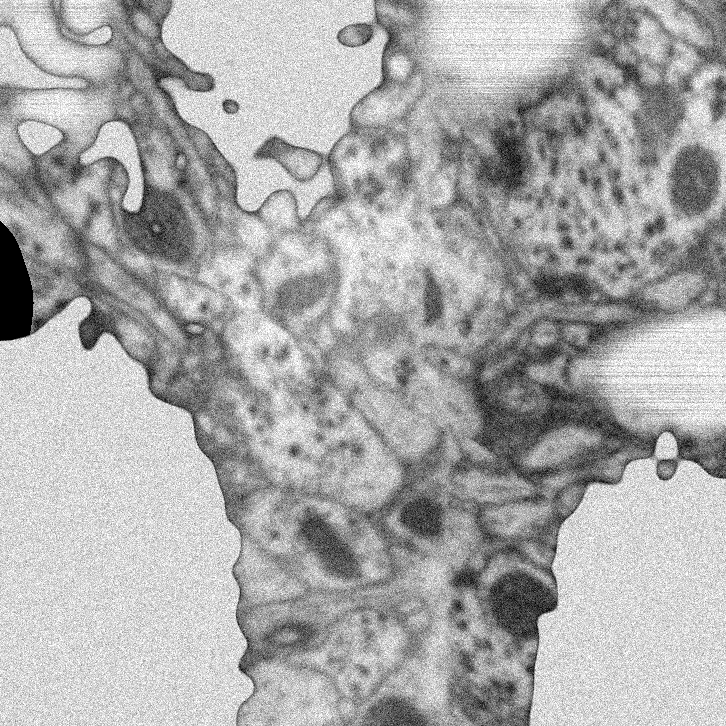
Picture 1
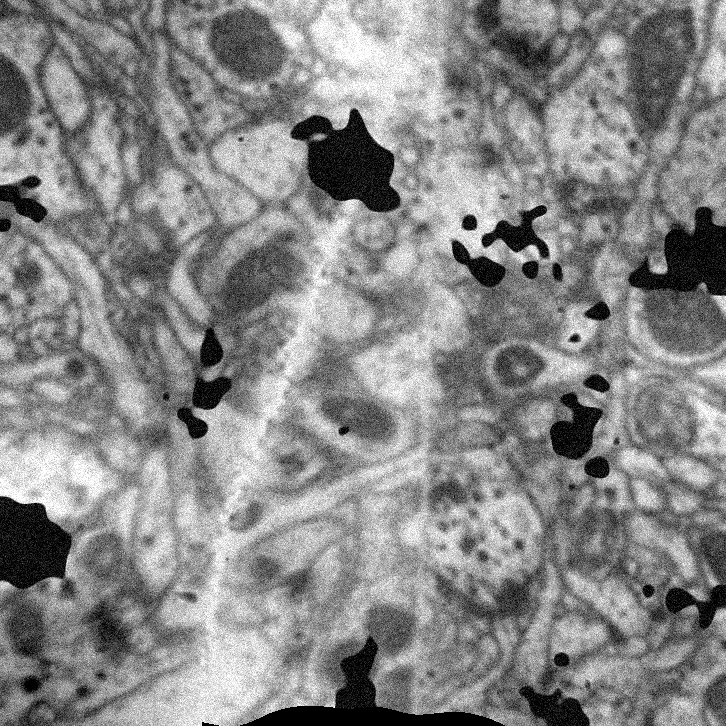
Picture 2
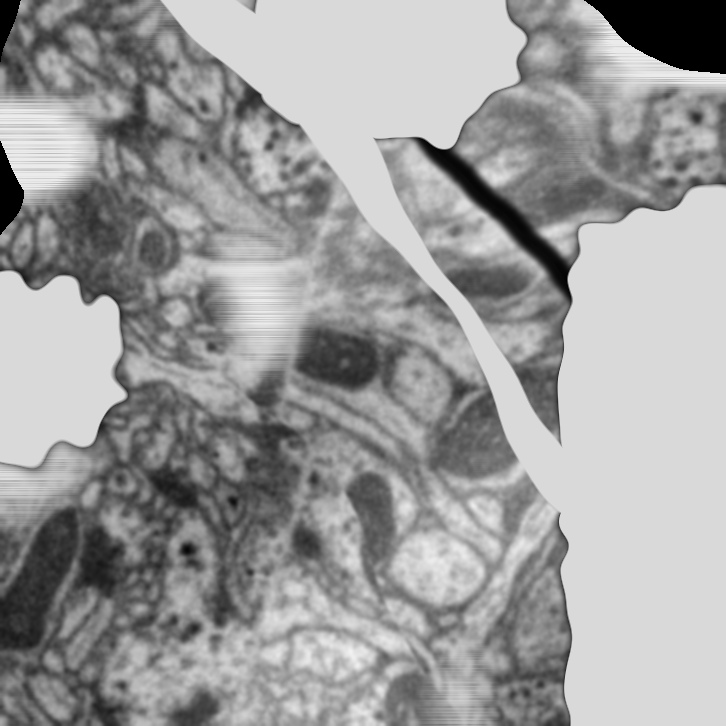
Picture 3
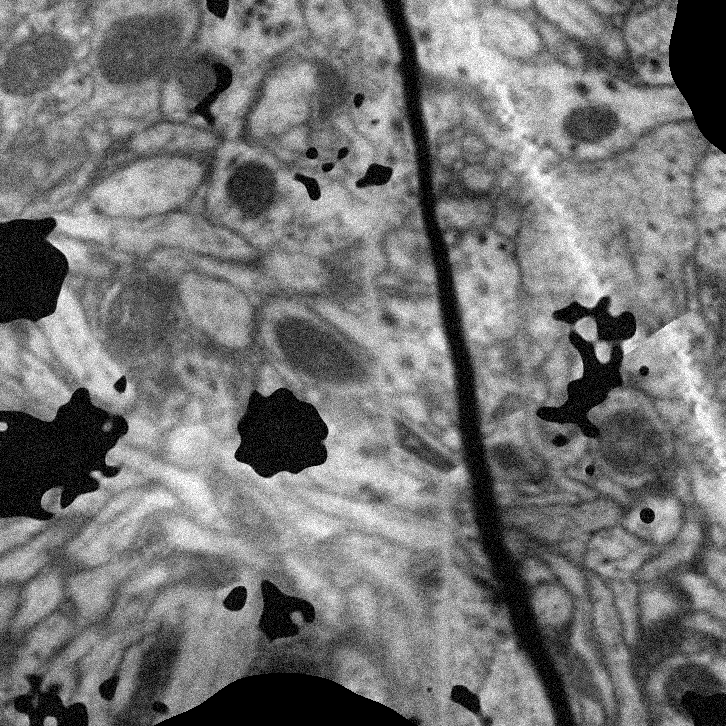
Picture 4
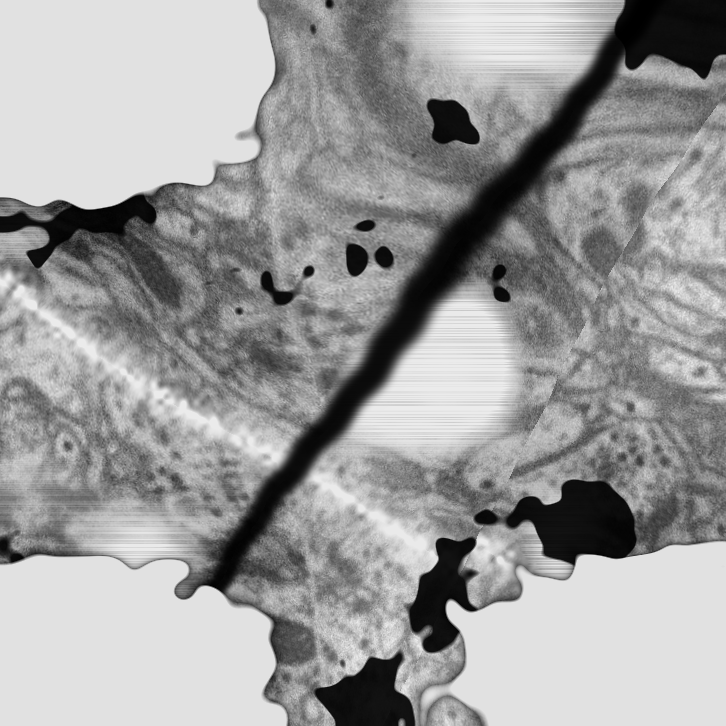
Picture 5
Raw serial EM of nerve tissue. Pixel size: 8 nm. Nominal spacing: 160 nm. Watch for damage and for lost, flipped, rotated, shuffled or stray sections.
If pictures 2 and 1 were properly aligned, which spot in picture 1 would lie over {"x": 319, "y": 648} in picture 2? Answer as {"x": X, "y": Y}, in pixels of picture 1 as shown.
{"x": 353, "y": 719}

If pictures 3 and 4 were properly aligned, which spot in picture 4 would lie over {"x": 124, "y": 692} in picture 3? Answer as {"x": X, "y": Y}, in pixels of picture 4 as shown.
{"x": 442, "y": 38}

